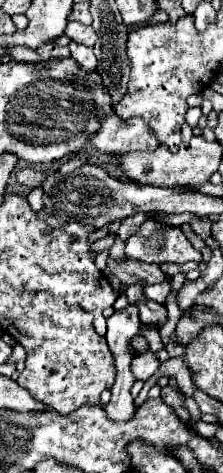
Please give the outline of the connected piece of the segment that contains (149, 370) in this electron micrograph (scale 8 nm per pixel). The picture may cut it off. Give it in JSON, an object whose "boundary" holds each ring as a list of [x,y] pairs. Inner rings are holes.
{"boundary":[[[150,350],[132,358],[132,374],[136,380],[142,380],[142,382],[146,382],[158,370],[158,366],[160,362]]]}

